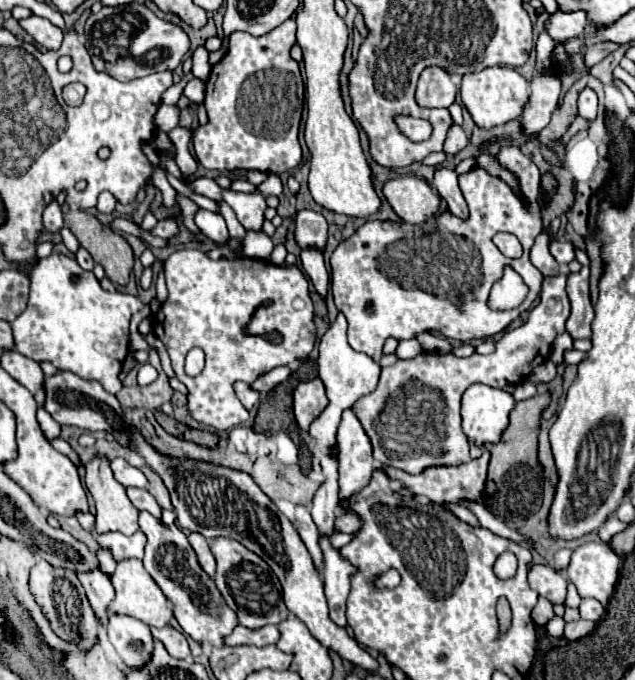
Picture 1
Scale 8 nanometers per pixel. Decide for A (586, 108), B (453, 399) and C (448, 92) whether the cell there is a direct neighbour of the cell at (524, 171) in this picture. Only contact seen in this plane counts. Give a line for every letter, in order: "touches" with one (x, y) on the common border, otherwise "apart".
A: apart
B: touches (541, 285)
C: apart

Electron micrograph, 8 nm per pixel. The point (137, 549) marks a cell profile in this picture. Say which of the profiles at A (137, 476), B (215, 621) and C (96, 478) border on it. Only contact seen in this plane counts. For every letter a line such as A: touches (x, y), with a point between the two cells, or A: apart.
A: apart
B: touches (145, 543)
C: touches (119, 532)

